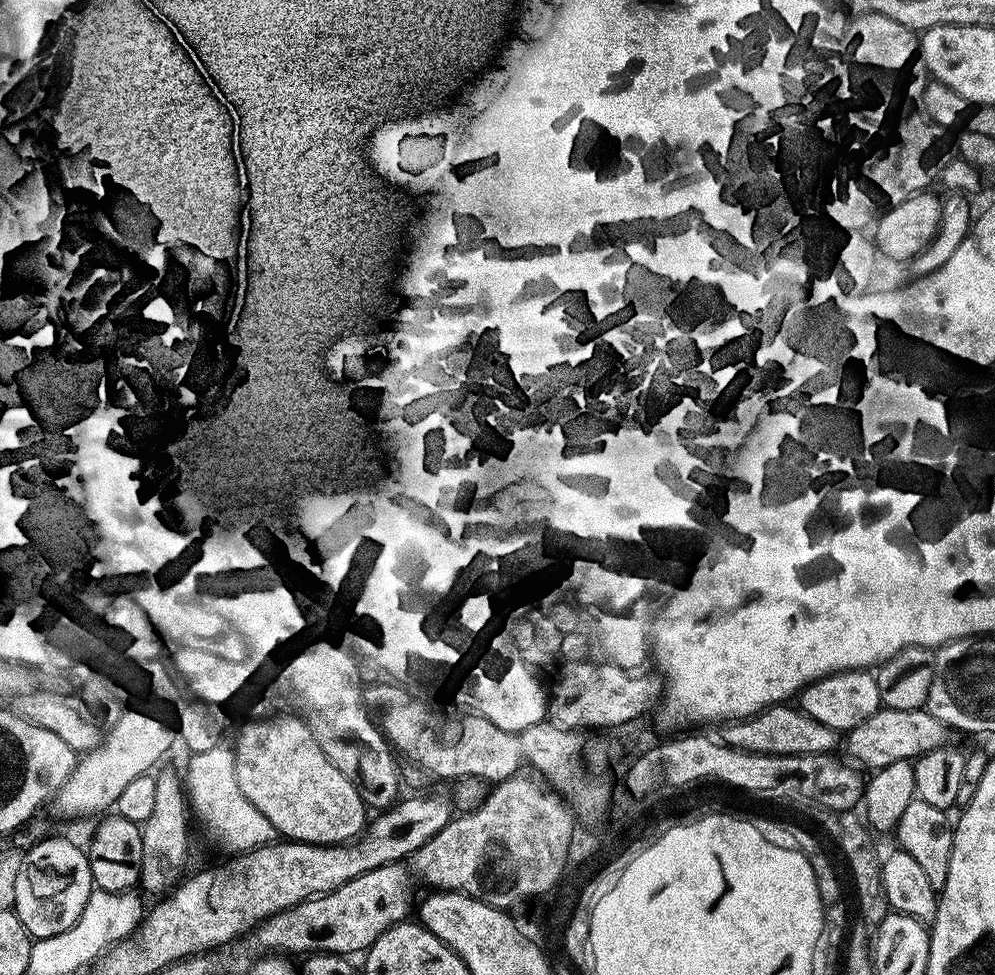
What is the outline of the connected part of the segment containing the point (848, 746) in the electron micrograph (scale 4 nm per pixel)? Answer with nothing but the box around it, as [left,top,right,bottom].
[842,706,950,770]

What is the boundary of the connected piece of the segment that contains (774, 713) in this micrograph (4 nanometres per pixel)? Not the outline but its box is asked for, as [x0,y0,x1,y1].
[723,703,842,756]

